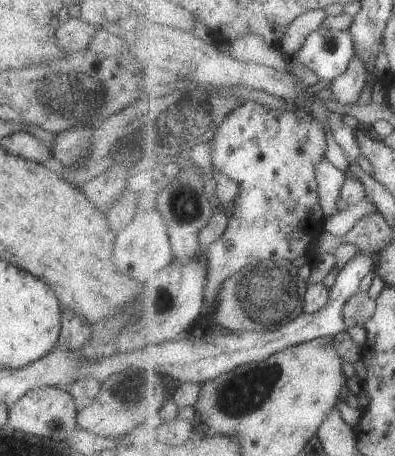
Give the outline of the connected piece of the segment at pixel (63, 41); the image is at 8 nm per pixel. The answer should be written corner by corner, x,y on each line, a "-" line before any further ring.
70,18
67,22
60,22
54,29
55,44
66,53
86,48
96,30
89,24
83,24
79,18

